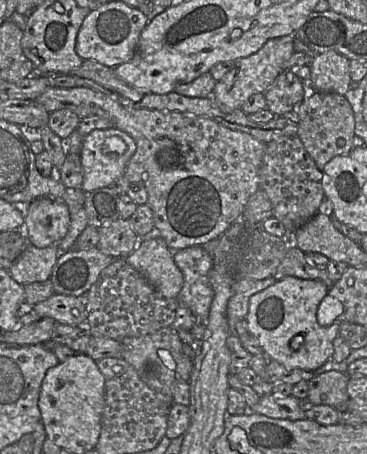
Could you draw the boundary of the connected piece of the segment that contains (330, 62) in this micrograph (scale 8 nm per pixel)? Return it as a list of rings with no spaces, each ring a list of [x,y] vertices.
[[[328,51],[315,55],[311,66],[311,82],[315,91],[335,92],[344,95],[350,89],[350,60]]]

